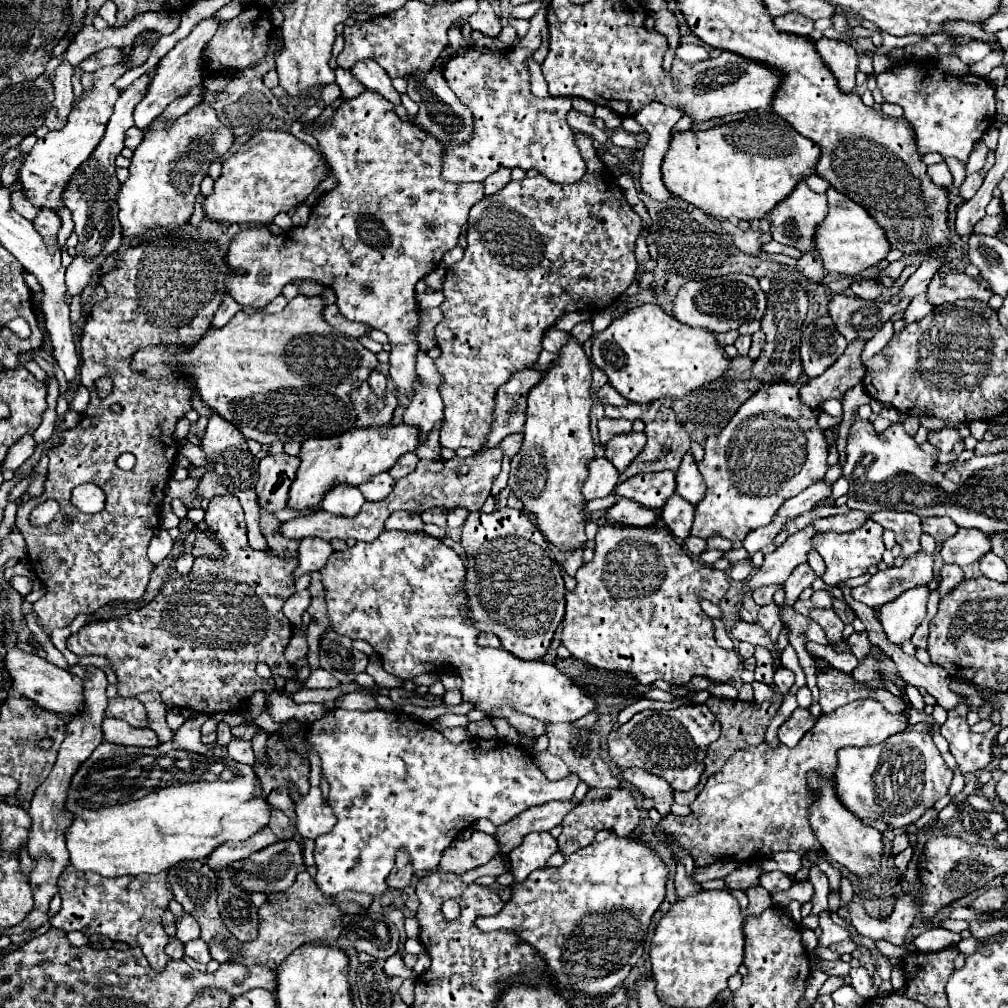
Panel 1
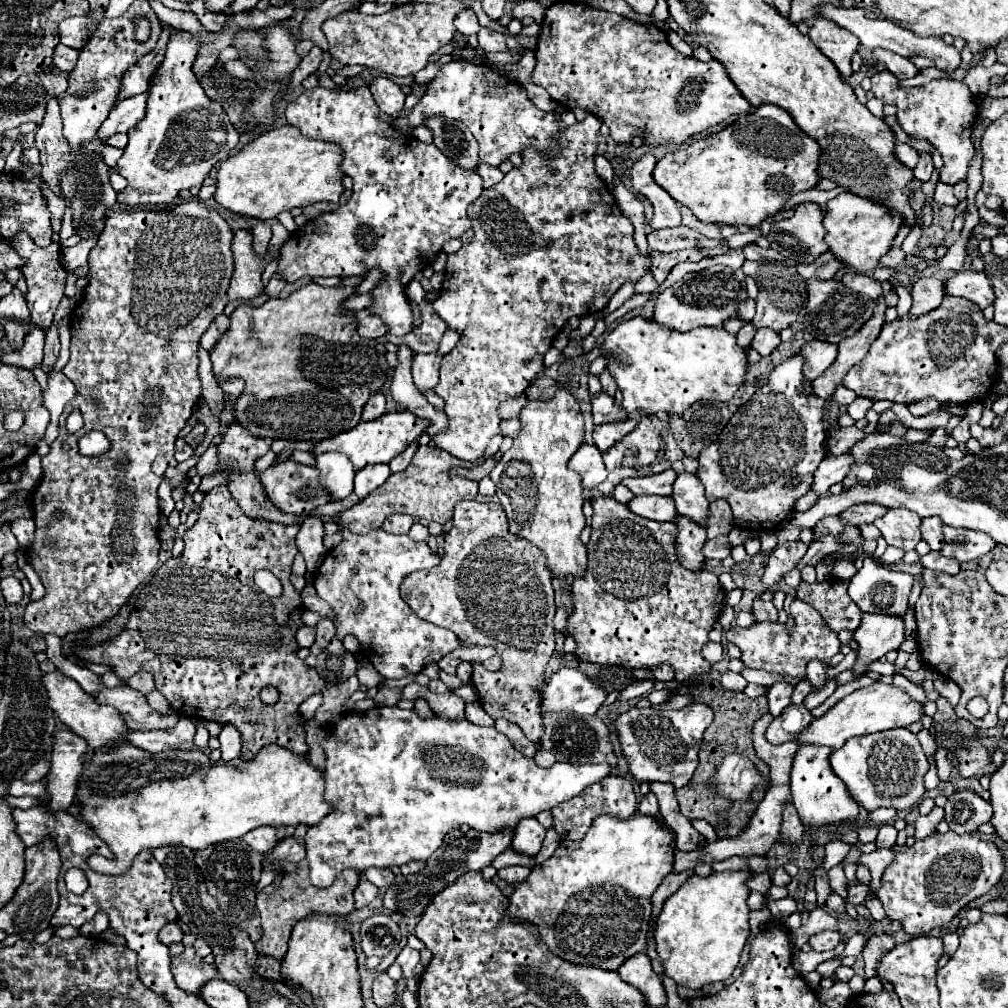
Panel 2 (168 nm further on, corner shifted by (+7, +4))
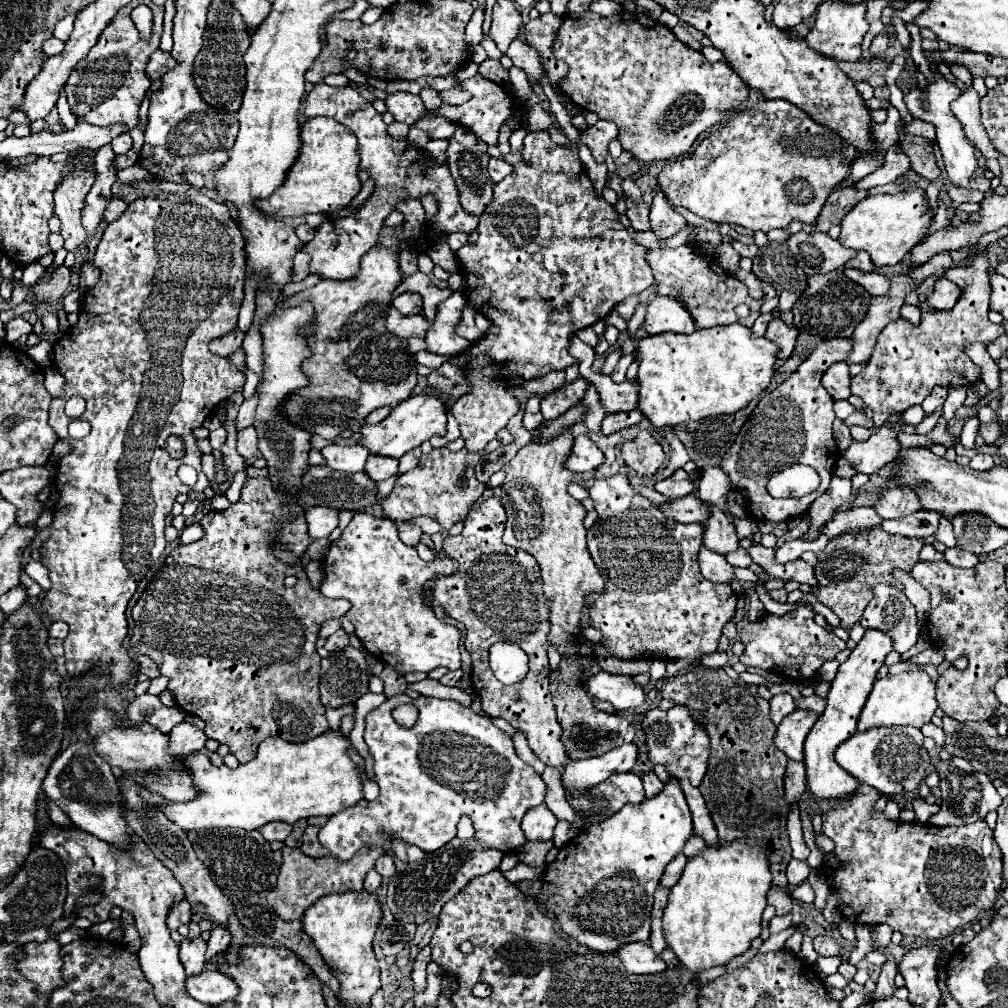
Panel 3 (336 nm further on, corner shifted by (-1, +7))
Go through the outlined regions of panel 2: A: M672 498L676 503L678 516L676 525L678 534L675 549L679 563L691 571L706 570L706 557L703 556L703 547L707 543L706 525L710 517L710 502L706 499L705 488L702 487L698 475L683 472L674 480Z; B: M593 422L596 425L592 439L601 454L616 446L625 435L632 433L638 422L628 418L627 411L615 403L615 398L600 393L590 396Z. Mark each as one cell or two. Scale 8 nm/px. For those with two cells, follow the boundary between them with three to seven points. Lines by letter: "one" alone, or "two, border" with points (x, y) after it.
A: two, border (678, 515), (686, 516), (705, 528)
B: two, border (627, 418), (604, 422), (596, 426)

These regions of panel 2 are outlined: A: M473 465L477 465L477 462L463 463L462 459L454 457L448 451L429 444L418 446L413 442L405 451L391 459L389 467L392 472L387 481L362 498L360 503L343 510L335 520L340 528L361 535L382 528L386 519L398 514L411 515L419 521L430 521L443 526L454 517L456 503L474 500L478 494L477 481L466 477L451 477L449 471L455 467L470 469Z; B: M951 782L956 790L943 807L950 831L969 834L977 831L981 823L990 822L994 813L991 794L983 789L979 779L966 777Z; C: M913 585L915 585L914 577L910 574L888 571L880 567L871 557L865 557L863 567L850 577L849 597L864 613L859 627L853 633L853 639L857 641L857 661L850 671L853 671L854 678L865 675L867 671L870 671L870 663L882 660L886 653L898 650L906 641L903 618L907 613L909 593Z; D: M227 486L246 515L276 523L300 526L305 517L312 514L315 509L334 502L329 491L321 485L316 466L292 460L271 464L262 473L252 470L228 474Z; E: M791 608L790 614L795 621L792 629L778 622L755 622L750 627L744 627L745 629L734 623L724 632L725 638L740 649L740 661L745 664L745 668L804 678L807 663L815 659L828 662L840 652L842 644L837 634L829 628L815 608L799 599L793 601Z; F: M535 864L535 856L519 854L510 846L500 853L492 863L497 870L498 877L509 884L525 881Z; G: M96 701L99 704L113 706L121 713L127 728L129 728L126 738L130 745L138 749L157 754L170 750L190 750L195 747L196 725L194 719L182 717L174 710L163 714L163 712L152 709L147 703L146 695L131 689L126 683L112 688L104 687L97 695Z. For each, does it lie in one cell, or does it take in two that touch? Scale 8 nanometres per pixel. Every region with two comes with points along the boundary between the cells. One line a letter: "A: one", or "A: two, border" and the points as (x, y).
A: two, border (418, 446), (411, 462), (403, 470), (391, 472)
B: two, border (956, 790), (971, 789), (989, 801)
C: two, border (864, 614), (866, 612), (881, 613), (899, 615), (902, 618)
D: two, border (260, 473), (259, 478), (264, 492), (280, 510), (294, 514), (304, 513), (306, 515)
E: one
F: two, border (530, 868), (526, 865), (514, 864), (497, 870)
G: two, border (180, 716), (172, 726), (167, 728), (129, 730)

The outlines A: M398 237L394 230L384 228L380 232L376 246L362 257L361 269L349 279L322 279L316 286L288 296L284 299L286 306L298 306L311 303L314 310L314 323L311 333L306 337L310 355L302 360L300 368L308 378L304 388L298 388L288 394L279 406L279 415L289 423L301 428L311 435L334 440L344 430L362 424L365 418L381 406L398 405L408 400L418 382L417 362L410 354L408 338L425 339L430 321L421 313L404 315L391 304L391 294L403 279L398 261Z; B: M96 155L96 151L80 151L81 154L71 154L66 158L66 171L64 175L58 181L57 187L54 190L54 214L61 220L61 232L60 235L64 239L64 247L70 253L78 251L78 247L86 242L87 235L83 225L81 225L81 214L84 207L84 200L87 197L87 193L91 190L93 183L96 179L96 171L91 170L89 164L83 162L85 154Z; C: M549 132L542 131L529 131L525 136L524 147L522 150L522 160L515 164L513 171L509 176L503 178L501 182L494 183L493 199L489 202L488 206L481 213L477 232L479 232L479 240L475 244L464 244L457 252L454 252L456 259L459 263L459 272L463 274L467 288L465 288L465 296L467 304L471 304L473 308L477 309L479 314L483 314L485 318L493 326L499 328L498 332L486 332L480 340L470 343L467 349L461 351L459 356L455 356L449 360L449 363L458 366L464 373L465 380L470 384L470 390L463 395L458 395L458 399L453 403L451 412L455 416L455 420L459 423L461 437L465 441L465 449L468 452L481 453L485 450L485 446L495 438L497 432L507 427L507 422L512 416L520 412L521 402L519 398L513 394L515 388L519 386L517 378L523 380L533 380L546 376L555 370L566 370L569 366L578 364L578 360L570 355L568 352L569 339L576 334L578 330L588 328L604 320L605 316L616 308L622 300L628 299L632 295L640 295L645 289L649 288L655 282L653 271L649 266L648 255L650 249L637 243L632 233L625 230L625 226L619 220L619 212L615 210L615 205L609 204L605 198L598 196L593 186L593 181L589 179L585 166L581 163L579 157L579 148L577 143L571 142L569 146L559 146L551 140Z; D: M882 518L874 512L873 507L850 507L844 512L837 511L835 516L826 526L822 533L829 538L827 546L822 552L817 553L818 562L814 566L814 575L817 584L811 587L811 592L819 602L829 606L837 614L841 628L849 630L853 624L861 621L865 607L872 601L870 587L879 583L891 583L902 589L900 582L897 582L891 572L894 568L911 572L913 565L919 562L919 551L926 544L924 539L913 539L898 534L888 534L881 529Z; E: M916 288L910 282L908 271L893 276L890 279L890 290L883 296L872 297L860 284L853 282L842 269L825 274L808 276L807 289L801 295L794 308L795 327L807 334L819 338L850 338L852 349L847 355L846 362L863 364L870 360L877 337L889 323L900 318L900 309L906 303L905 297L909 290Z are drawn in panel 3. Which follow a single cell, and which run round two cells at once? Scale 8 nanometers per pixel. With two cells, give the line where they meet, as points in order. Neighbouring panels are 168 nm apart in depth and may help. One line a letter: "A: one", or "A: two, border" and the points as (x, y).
A: two, border (391, 304), (385, 312), (384, 327), (397, 337), (406, 339)
B: one
C: one
D: two, border (879, 526), (877, 525), (855, 533), (841, 534), (829, 540)
E: two, border (872, 297), (864, 317), (852, 331), (851, 337)

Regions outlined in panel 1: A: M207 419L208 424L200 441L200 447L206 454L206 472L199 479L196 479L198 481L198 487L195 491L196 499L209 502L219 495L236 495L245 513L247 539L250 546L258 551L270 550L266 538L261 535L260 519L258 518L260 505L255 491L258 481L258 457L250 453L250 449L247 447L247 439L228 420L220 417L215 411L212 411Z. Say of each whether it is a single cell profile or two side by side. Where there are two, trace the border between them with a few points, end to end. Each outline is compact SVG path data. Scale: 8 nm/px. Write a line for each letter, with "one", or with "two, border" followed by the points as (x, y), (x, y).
A: one

